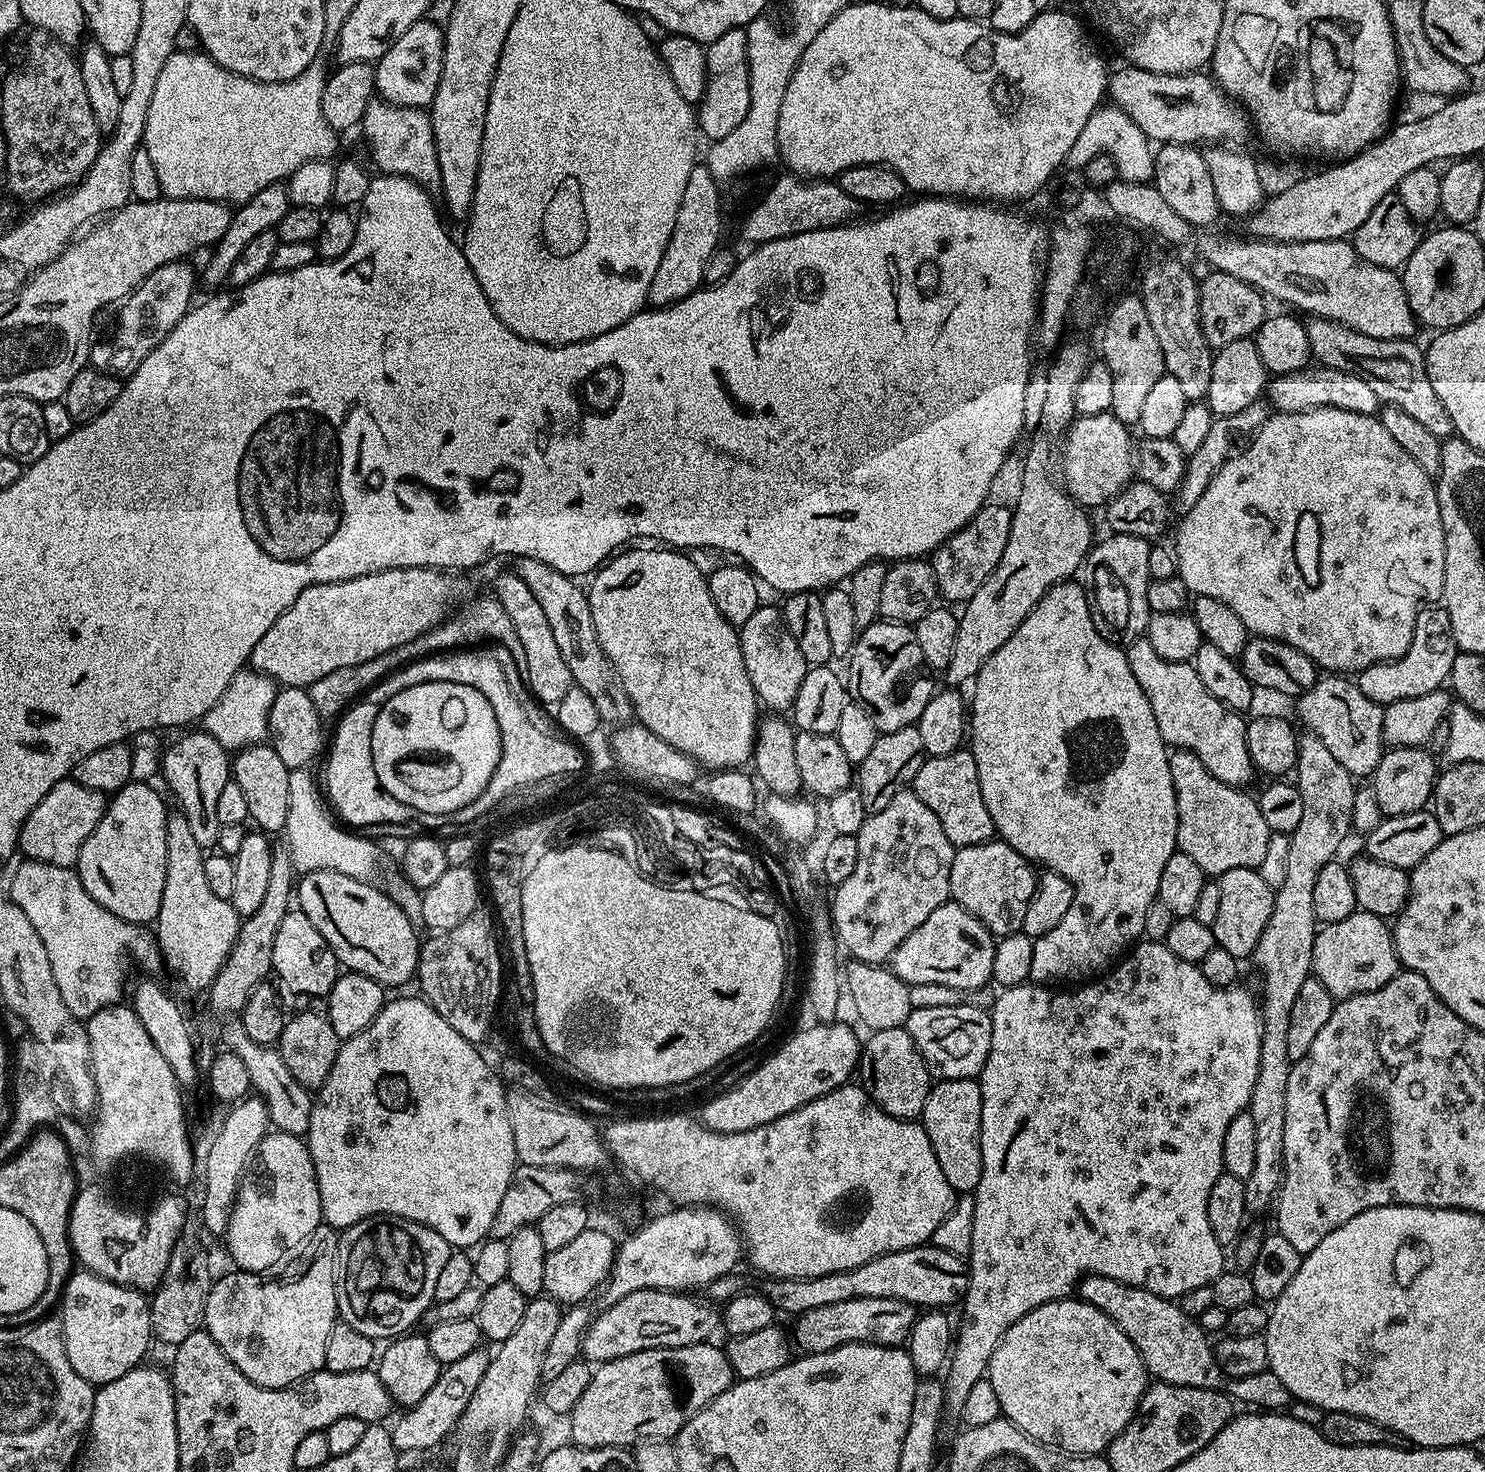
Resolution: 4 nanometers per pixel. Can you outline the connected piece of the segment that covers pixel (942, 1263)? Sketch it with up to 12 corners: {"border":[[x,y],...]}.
{"border":[[935,1246],[762,1288],[792,1318],[850,1298],[959,1305],[968,1269]]}

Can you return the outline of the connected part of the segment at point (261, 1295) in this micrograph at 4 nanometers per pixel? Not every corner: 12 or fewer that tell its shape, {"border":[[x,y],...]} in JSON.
{"border":[[337,1229],[293,1280],[231,1270],[203,1327],[263,1388],[324,1368]]}

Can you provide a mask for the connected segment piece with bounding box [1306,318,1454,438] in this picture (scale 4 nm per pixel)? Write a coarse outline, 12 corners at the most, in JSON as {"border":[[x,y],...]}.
{"border":[[1333,320],[1306,324],[1323,367],[1370,382],[1441,438],[1450,414],[1411,339],[1379,340]]}

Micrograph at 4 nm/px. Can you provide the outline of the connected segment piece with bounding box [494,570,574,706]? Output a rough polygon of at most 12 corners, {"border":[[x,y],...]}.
{"border":[[512,570],[495,599],[526,650],[527,689],[541,705],[574,687],[529,586]]}

